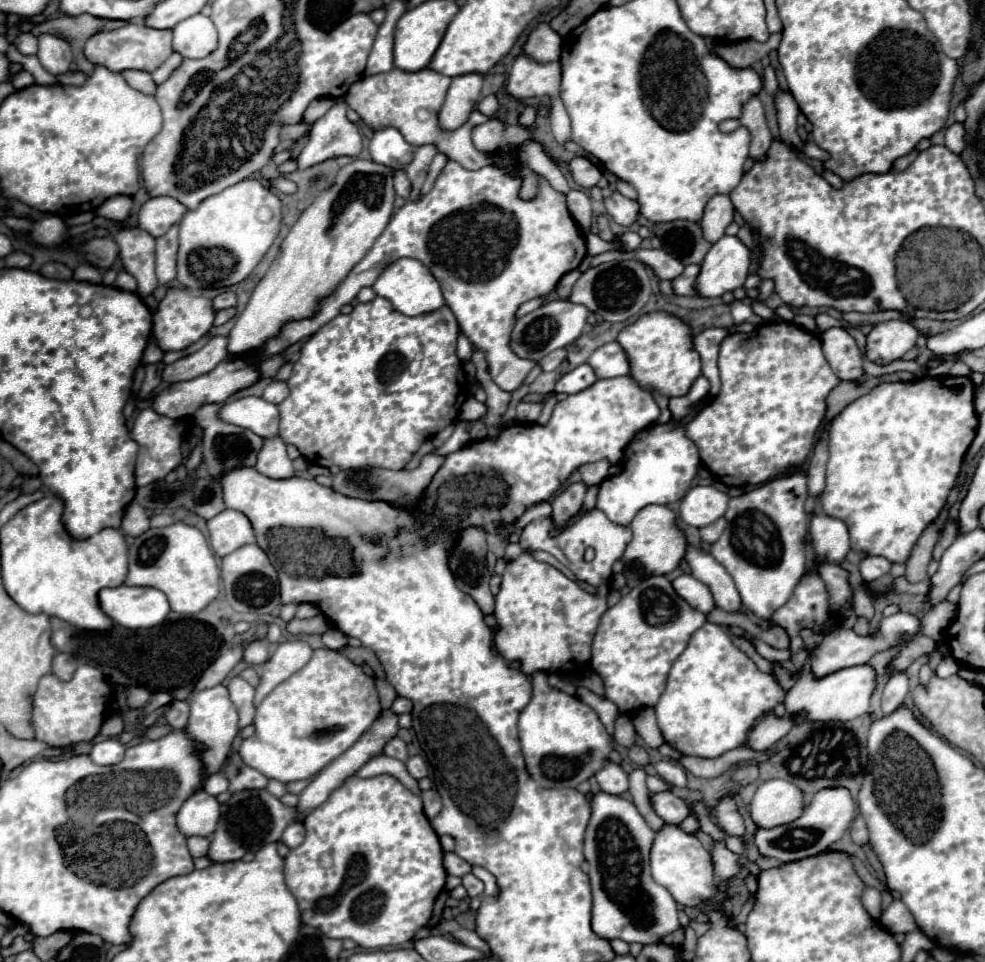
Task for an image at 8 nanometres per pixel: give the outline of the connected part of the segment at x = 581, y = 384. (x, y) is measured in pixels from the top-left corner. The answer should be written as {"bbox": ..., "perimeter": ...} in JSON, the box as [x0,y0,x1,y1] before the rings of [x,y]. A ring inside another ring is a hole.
{"bbox":[554,364,598,394],"perimeter":[[[582,364],[582,366],[574,368],[572,372],[564,374],[564,376],[556,382],[554,394],[576,394],[576,392],[592,386],[596,380],[598,380],[598,378],[596,378],[592,366]]]}

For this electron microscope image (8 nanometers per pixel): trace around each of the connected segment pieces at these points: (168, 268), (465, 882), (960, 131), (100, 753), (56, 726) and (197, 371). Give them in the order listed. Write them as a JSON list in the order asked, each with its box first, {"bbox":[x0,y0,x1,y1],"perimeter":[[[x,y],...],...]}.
[{"bbox":[156,226,178,284],"perimeter":[[[172,226],[164,236],[156,238],[156,276],[160,284],[170,284],[176,278],[178,226]]]},{"bbox":[462,874,484,898],"perimeter":[[[472,874],[462,876],[462,886],[466,888],[468,898],[476,898],[476,896],[480,896],[480,894],[482,894],[482,890],[484,890],[484,884],[482,884],[476,876],[472,876]]]},{"bbox":[946,122,964,154],"perimeter":[[[954,122],[946,128],[946,148],[954,154],[960,154],[964,150],[964,126],[960,122]]]},{"bbox":[90,738,126,766],"perimeter":[[[106,738],[98,744],[94,744],[94,748],[90,752],[90,758],[98,766],[110,766],[110,764],[120,762],[120,758],[124,758],[124,752],[126,752],[126,748],[118,740]]]},{"bbox":[30,666,114,748],"perimeter":[[[78,666],[72,680],[62,682],[54,674],[40,680],[36,694],[32,696],[32,718],[30,724],[36,732],[36,740],[42,740],[54,748],[74,744],[80,740],[92,740],[106,716],[106,706],[114,696],[114,688],[106,682],[104,674],[94,666]]]},{"bbox":[162,336,228,384],"perimeter":[[[214,336],[198,352],[180,358],[174,364],[168,364],[162,372],[162,380],[168,384],[174,384],[174,382],[184,382],[184,380],[192,380],[202,374],[208,374],[228,356],[226,344],[228,340],[224,336]]]}]

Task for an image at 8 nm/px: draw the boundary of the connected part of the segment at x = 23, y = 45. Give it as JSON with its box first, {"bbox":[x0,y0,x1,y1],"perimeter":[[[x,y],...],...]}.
{"bbox":[14,32,38,54],"perimeter":[[[24,32],[24,34],[20,34],[20,36],[14,40],[14,46],[16,46],[18,52],[22,52],[22,54],[36,54],[36,52],[38,52],[38,38],[34,38],[30,32]]]}

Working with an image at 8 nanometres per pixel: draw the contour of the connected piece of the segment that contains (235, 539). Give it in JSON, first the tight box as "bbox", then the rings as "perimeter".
{"bbox":[206,510,256,558],"perimeter":[[[224,510],[210,518],[206,524],[210,534],[210,546],[220,558],[244,544],[256,542],[248,518],[238,510]]]}

